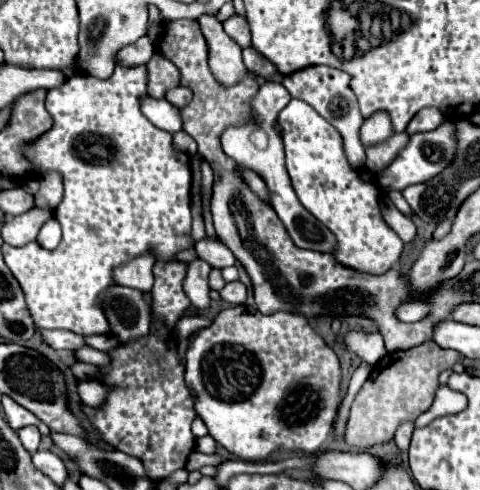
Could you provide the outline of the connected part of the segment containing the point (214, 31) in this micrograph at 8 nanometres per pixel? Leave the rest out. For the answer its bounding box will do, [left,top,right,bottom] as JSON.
[200,16,246,86]

